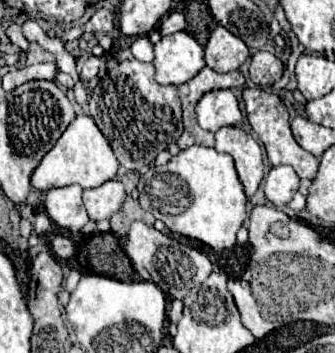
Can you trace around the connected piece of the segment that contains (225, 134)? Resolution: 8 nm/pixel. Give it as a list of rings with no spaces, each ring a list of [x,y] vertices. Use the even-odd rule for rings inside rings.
[[[221,127],[215,133],[215,149],[233,157],[245,195],[251,199],[263,177],[263,161],[257,141],[239,127]]]

